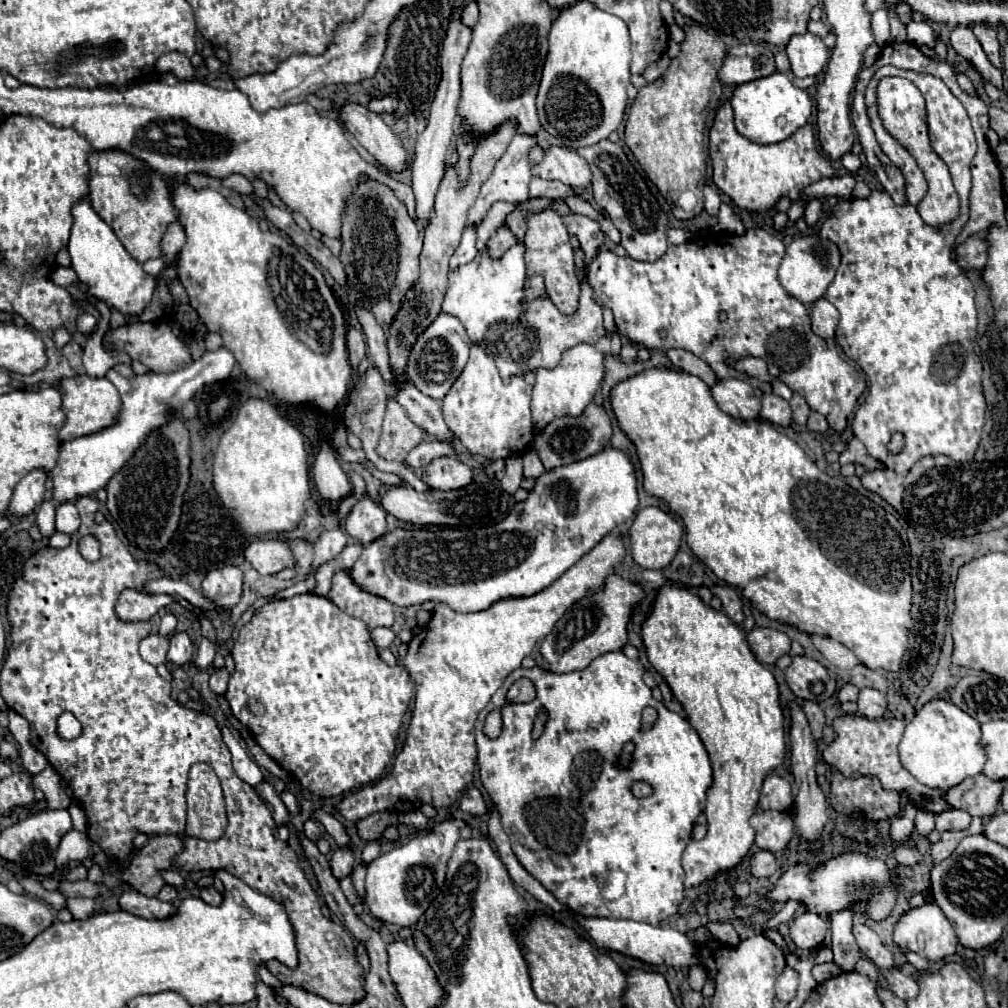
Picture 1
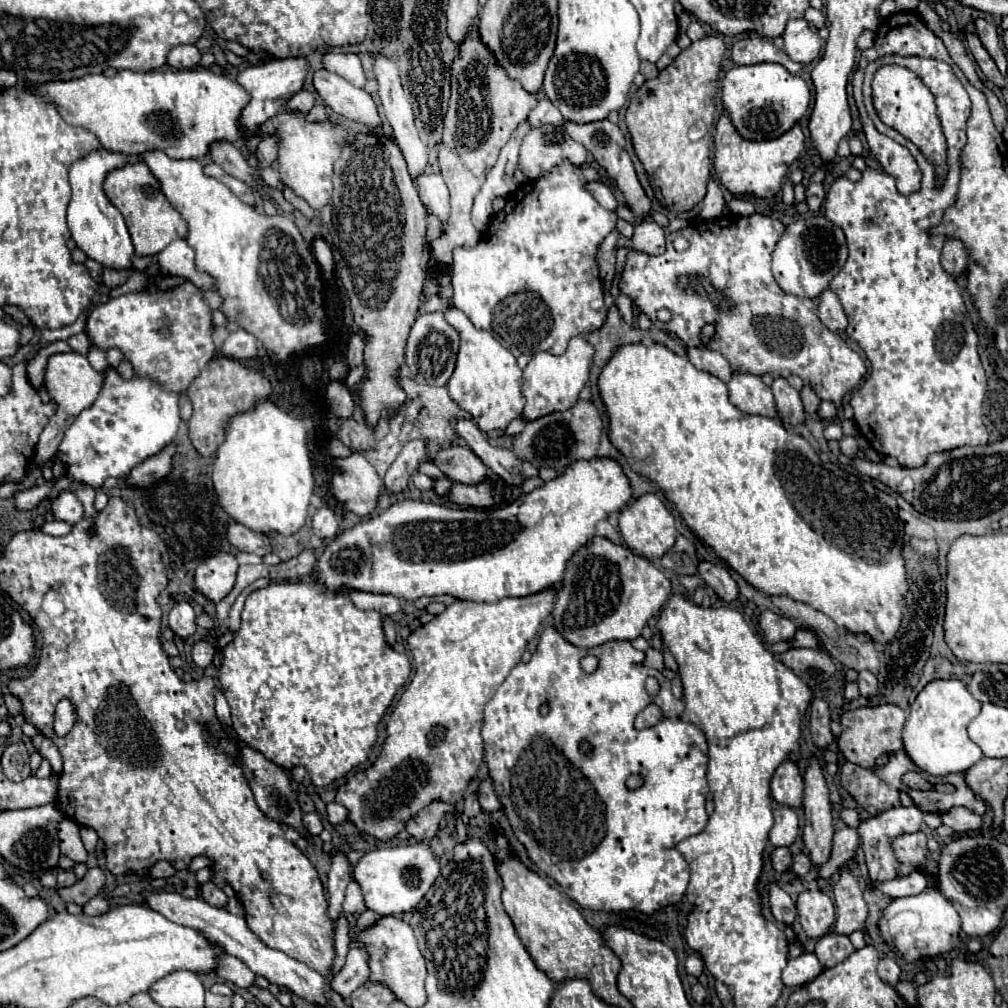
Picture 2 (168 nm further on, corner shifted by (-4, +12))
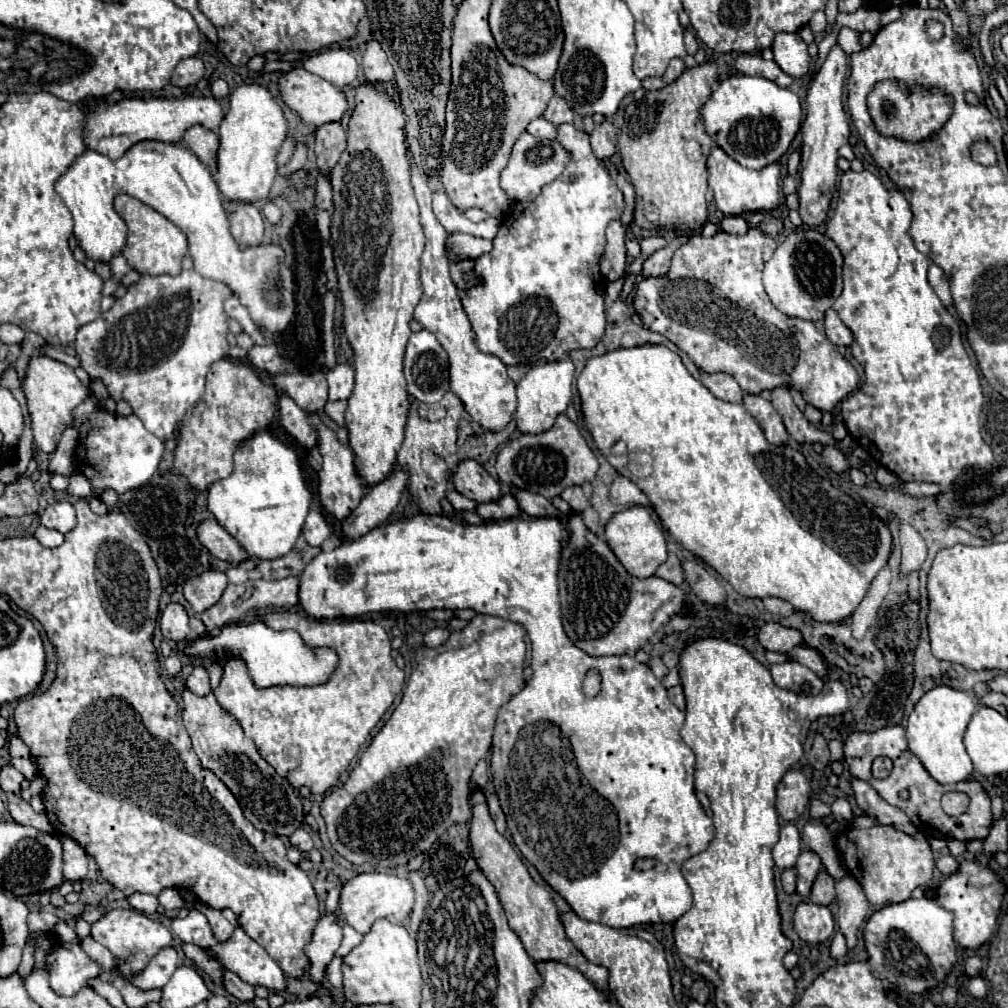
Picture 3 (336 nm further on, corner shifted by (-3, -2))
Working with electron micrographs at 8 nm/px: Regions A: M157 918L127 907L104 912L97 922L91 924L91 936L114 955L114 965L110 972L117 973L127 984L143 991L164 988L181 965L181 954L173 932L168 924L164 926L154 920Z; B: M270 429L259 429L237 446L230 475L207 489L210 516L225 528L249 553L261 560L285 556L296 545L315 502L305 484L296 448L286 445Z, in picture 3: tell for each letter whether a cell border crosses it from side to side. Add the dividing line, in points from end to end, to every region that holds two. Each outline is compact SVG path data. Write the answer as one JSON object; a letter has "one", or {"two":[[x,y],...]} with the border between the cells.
{"A":{"two":[[174,944],[155,952],[139,970],[123,972],[120,969],[122,961],[114,959]]},"B":"one"}

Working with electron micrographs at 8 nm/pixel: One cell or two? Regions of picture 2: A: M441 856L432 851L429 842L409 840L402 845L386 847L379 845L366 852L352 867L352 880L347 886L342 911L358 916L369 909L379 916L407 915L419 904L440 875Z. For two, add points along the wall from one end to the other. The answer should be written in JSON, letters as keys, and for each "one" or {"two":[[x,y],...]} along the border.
{"A":{"two":[[352,879],[358,884],[363,903],[368,908]]}}

